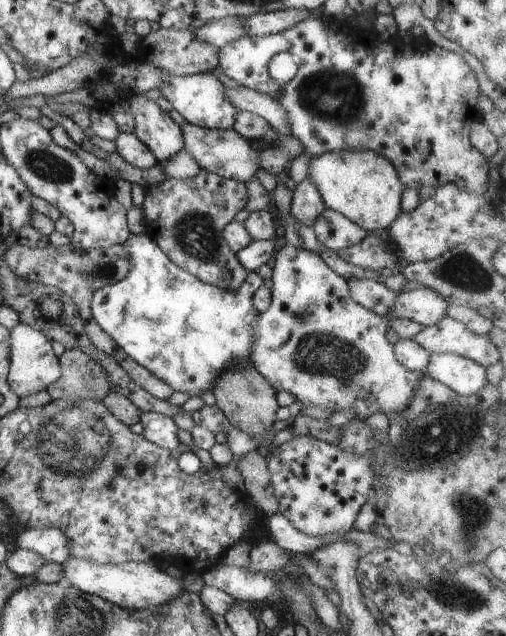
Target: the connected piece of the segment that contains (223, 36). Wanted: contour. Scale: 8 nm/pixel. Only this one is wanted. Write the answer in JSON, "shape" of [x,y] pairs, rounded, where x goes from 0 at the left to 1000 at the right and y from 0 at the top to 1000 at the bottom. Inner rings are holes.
{"shape":[[[478,27],[445,28],[411,36],[381,50],[401,68],[417,69],[425,77],[433,77],[486,57],[482,31]]]}

